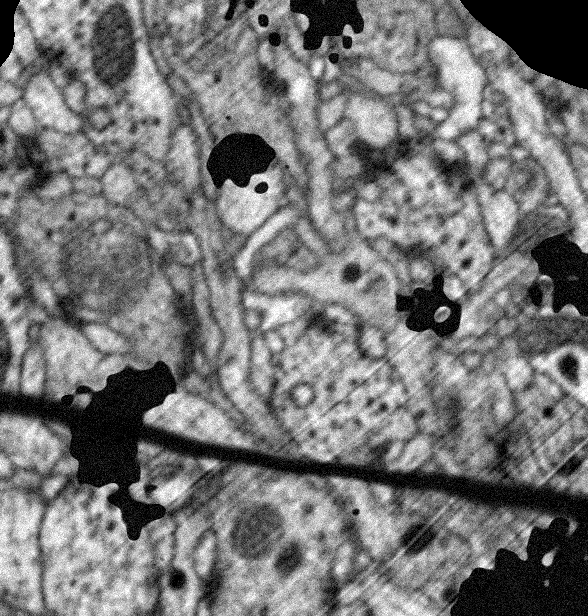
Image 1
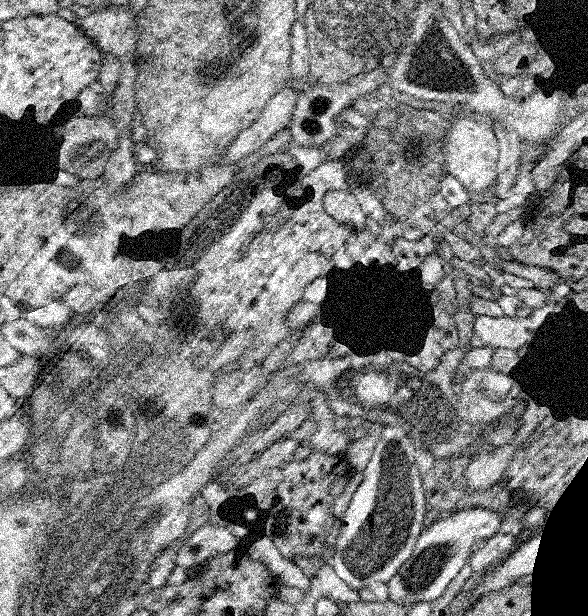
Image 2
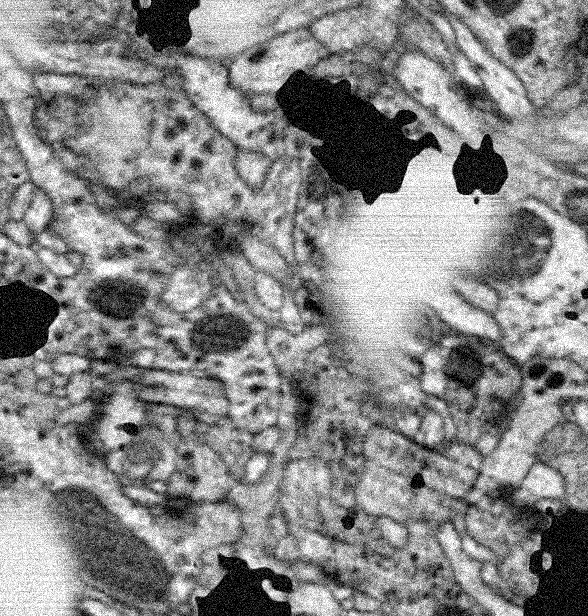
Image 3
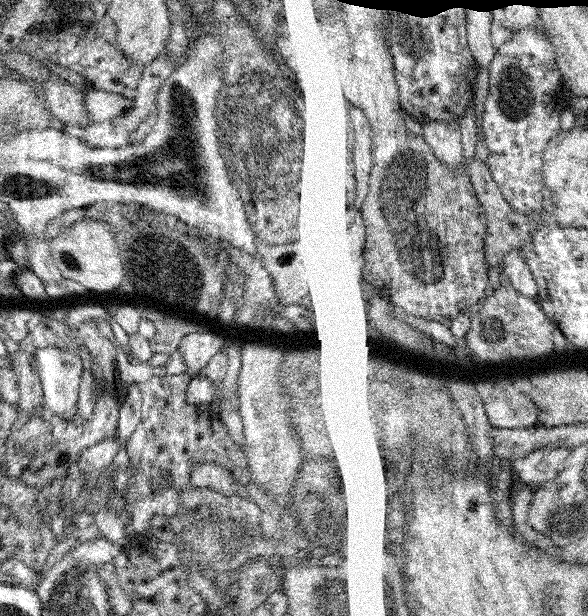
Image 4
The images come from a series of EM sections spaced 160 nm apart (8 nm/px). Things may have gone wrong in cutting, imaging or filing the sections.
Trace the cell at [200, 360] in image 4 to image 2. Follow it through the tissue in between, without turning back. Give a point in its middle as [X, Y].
[341, 204]

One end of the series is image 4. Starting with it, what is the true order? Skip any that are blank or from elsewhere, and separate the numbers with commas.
4, 2, 1, 3

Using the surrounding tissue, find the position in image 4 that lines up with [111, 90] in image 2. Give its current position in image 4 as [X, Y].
[502, 278]

